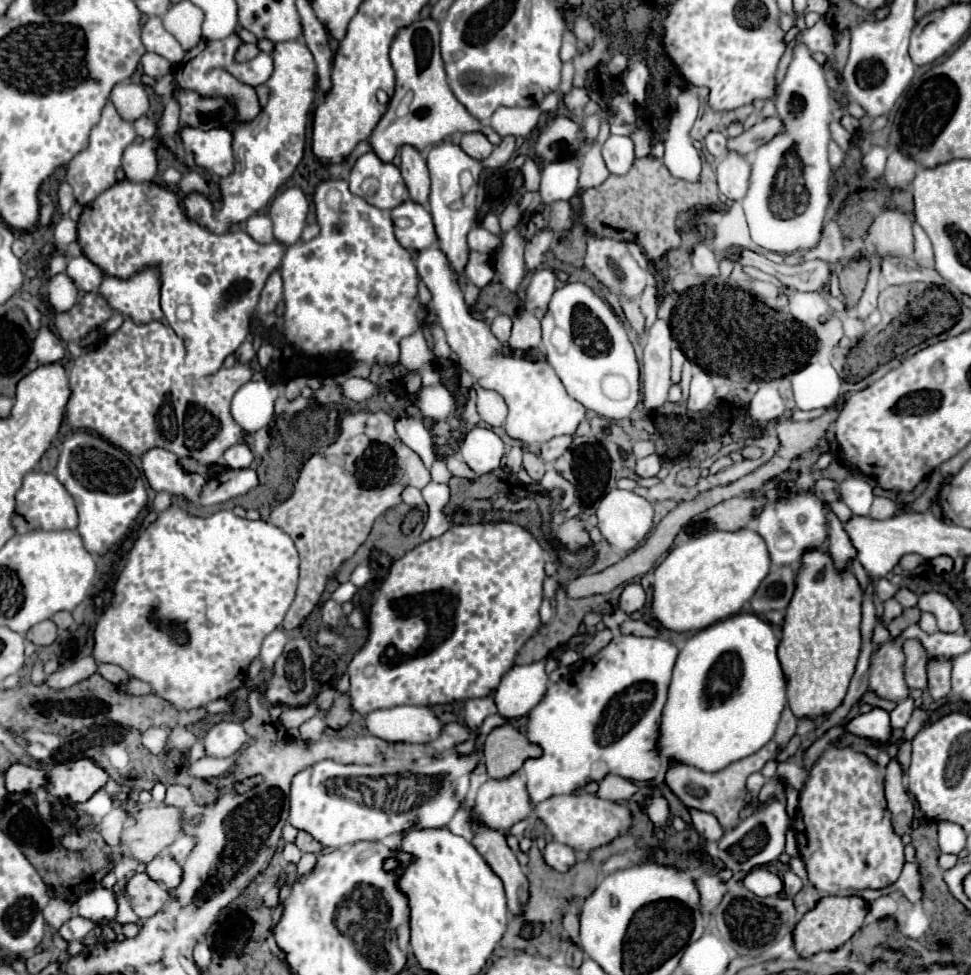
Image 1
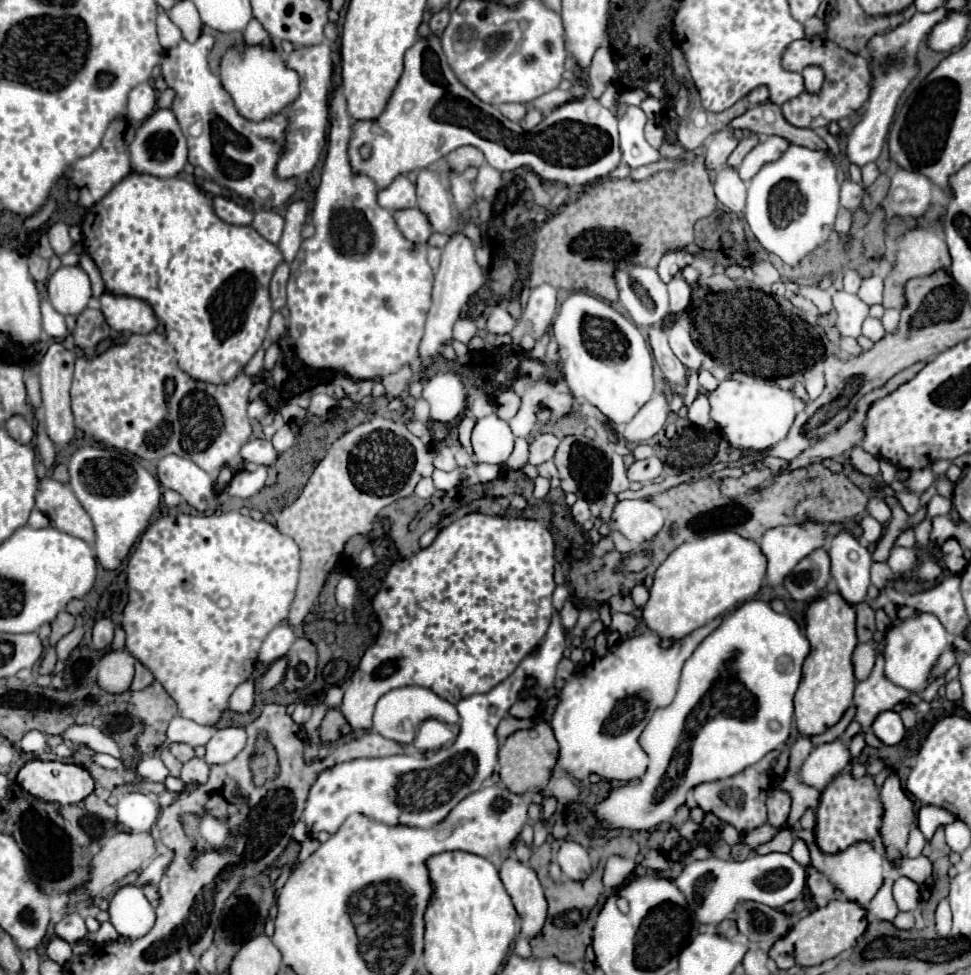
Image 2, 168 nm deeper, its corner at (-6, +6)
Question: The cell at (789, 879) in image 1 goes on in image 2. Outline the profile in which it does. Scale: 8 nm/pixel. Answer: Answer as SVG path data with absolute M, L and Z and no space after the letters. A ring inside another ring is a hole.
M808 866L808 890L812 892L812 896L826 898L826 900L832 900L836 892L834 884L826 876L820 876L820 872L816 872L816 868L812 866Z

